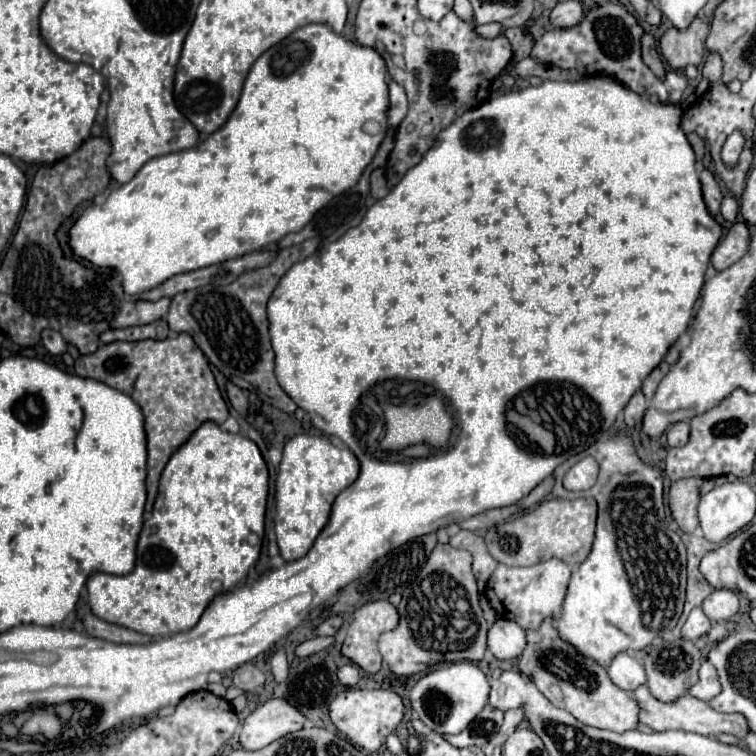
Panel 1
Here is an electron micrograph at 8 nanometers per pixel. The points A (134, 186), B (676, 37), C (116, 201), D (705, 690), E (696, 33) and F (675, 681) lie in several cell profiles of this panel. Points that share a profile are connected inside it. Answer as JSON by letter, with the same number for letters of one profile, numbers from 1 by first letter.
{"A":1,"B":2,"C":1,"D":3,"E":2,"F":4}

